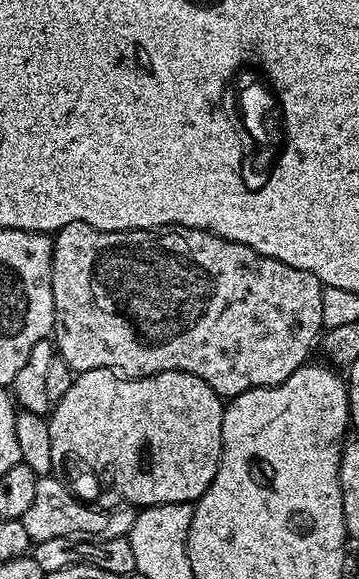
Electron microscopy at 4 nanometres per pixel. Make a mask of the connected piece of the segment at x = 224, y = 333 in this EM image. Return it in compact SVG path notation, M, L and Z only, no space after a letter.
M70 222L65 228L55 233L52 242L52 293L54 294L54 348L60 357L66 362L66 366L70 366L73 373L79 374L89 372L90 370L98 370L99 368L113 369L129 378L139 378L141 376L153 376L159 372L189 372L198 378L202 378L202 382L206 382L206 386L210 386L222 398L231 398L240 396L243 392L249 392L252 388L272 388L276 384L284 384L286 378L290 378L290 374L294 374L294 370L298 370L309 359L308 356L312 352L312 347L317 347L318 341L322 336L324 323L322 322L322 294L325 285L320 283L320 279L314 274L310 274L310 270L298 270L294 266L286 266L286 262L278 262L269 256L258 254L250 246L242 246L233 240L224 240L221 236L215 236L213 232L206 230L198 230L197 228L177 228L175 226L165 226L163 228L133 228L130 232L107 232L106 230L98 230L94 226L90 226L86 222Z

